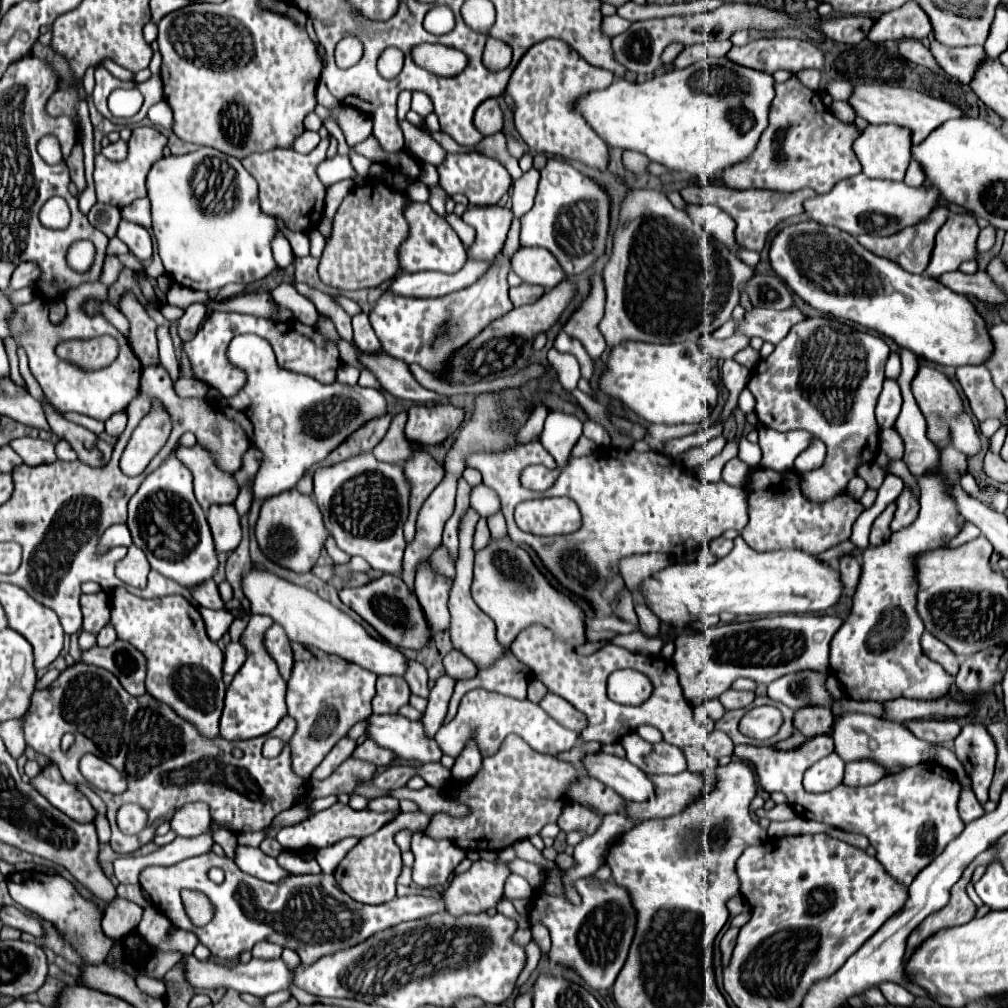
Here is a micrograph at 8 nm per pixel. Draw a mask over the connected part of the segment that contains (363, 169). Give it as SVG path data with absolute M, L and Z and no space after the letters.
M350 152L349 157L356 173L361 176L366 176L370 166L372 165L372 162L363 156L355 154L354 152Z

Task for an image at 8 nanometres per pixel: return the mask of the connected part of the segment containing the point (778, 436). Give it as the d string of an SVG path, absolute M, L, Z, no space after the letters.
M758 424L758 434L760 434L760 448L762 448L760 468L774 468L782 472L786 468L792 468L796 456L804 452L814 440L814 436L804 430L776 432L762 424Z

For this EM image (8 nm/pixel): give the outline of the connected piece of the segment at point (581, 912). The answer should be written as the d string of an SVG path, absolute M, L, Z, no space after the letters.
M528 840L516 842L512 848L518 858L542 868L544 880L538 894L530 902L528 920L530 924L540 922L548 928L552 938L552 948L548 952L550 962L574 970L594 990L610 990L624 966L636 928L636 912L630 904L628 892L614 886L612 880L602 884L594 878L582 878L574 882L574 888L580 894L580 904L570 904L566 900L566 888L562 882L564 870L556 862L546 860Z

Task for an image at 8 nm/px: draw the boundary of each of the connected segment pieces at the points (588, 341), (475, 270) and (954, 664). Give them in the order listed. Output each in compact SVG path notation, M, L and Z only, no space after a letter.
M592 272L590 276L590 290L588 296L582 300L582 304L572 312L572 316L566 320L562 330L570 334L572 338L578 338L590 358L600 360L606 342L604 336L598 330L598 322L604 316L604 280L598 272Z
M468 260L460 272L446 276L440 276L438 272L414 272L414 274L400 272L400 276L394 276L388 290L404 298L446 296L454 290L466 288L468 284L474 284L474 280L478 280L486 272L486 266L490 268L490 262Z
M924 632L924 634L922 634L920 646L922 646L922 652L924 652L930 660L938 662L950 676L956 676L956 674L958 674L960 658L954 656L954 652L950 652L950 648L946 648L946 644L942 644L940 640L934 640L934 636L930 636L930 632Z

